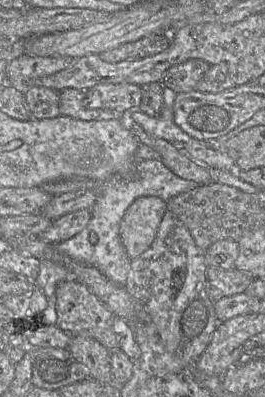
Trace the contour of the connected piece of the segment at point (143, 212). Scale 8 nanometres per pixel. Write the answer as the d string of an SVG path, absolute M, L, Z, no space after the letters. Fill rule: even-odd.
M142 196L127 208L120 223L120 238L128 257L133 260L154 241L167 202L156 196Z

